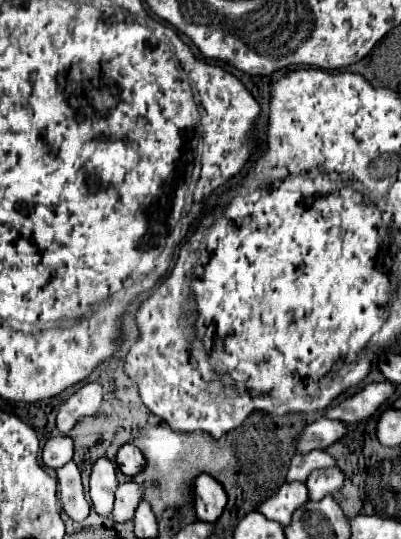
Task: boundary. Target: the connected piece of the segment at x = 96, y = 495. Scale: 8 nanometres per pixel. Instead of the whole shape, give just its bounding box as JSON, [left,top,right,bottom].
[90,457,118,519]

